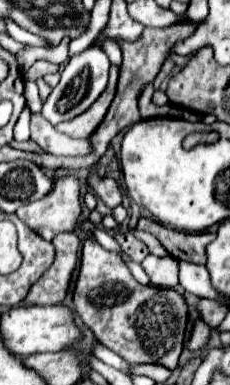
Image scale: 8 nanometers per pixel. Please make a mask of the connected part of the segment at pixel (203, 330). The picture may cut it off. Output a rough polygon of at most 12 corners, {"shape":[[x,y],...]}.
{"shape":[[195,321],[189,351],[201,351],[209,345],[211,327]]}

